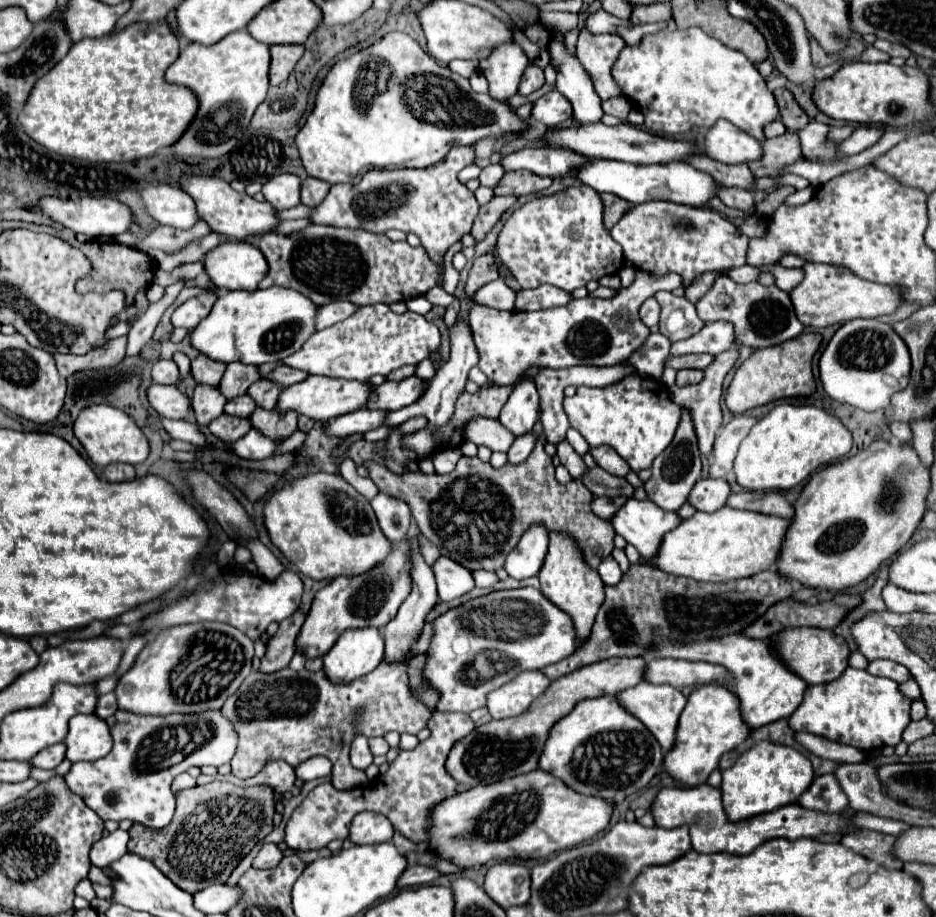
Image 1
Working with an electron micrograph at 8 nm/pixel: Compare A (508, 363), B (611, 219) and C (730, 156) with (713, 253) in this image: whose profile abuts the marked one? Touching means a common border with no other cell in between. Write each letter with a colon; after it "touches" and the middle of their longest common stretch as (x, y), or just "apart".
A: touches (661, 275)
B: touches (620, 218)
C: apart

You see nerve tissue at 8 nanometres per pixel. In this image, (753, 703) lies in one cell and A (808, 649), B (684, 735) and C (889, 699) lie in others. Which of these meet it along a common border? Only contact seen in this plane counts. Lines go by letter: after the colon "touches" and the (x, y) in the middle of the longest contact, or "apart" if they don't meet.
A: touches (787, 665)
B: touches (740, 709)
C: touches (799, 703)

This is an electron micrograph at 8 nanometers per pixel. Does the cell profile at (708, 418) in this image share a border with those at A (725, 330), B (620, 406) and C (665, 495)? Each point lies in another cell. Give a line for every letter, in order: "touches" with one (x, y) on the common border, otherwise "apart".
A: touches (724, 350)
B: touches (673, 401)
C: touches (693, 430)

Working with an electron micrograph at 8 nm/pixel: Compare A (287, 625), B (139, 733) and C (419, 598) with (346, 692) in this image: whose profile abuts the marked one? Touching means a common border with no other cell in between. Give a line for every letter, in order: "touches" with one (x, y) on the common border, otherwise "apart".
A: touches (273, 671)
B: touches (236, 733)
C: touches (393, 663)

